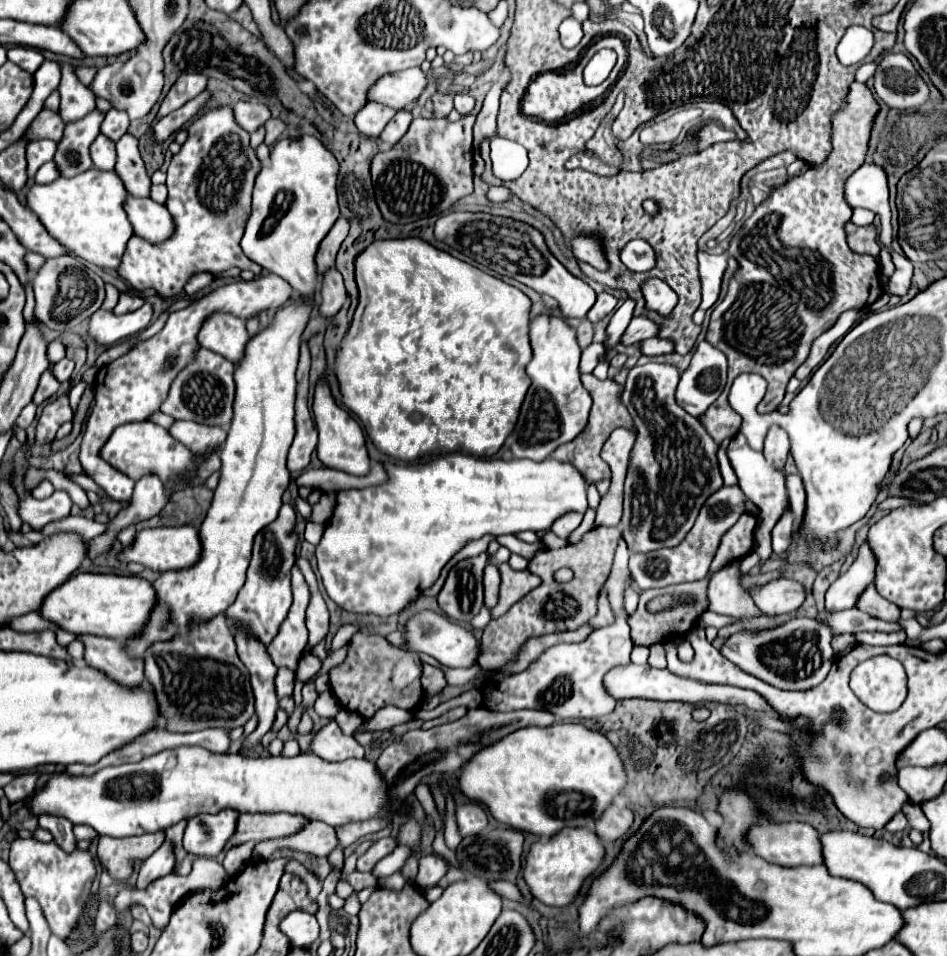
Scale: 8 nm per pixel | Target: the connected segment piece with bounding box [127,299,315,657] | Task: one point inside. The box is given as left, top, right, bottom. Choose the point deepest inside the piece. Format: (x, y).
(246, 499)

